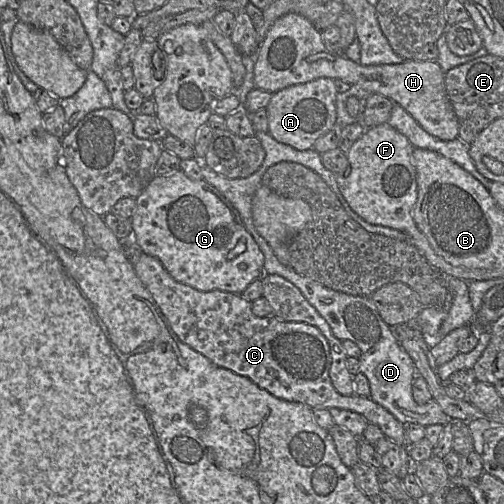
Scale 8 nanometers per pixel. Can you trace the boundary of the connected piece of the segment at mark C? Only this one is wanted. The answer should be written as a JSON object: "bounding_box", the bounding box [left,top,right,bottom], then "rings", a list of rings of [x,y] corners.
{"bounding_box":[132,244,407,447],"rings":[[[134,244],[132,265],[179,340],[208,358],[216,366],[247,377],[260,388],[282,400],[303,403],[317,409],[339,408],[357,412],[368,423],[377,425],[384,436],[400,446],[407,447],[405,426],[388,410],[370,397],[356,394],[343,396],[336,391],[329,376],[332,361],[329,343],[317,327],[300,322],[285,322],[274,316],[260,318],[253,314],[251,302],[243,299],[240,294],[219,290],[199,291],[180,283],[173,279],[158,259],[139,251]]]}

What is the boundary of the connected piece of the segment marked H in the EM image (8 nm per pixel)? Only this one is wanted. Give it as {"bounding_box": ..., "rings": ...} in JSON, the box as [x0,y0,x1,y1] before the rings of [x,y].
{"bounding_box":[254,13,459,141],"rings":[[[287,13],[278,18],[262,40],[254,58],[255,88],[275,93],[286,87],[306,83],[318,78],[340,79],[351,85],[357,85],[372,94],[380,94],[402,106],[418,124],[430,135],[442,140],[451,141],[459,136],[459,122],[449,101],[445,89],[445,73],[436,61],[407,60],[400,64],[384,64],[364,66],[355,63],[344,54],[330,53],[322,40],[322,31],[296,13]]]}

